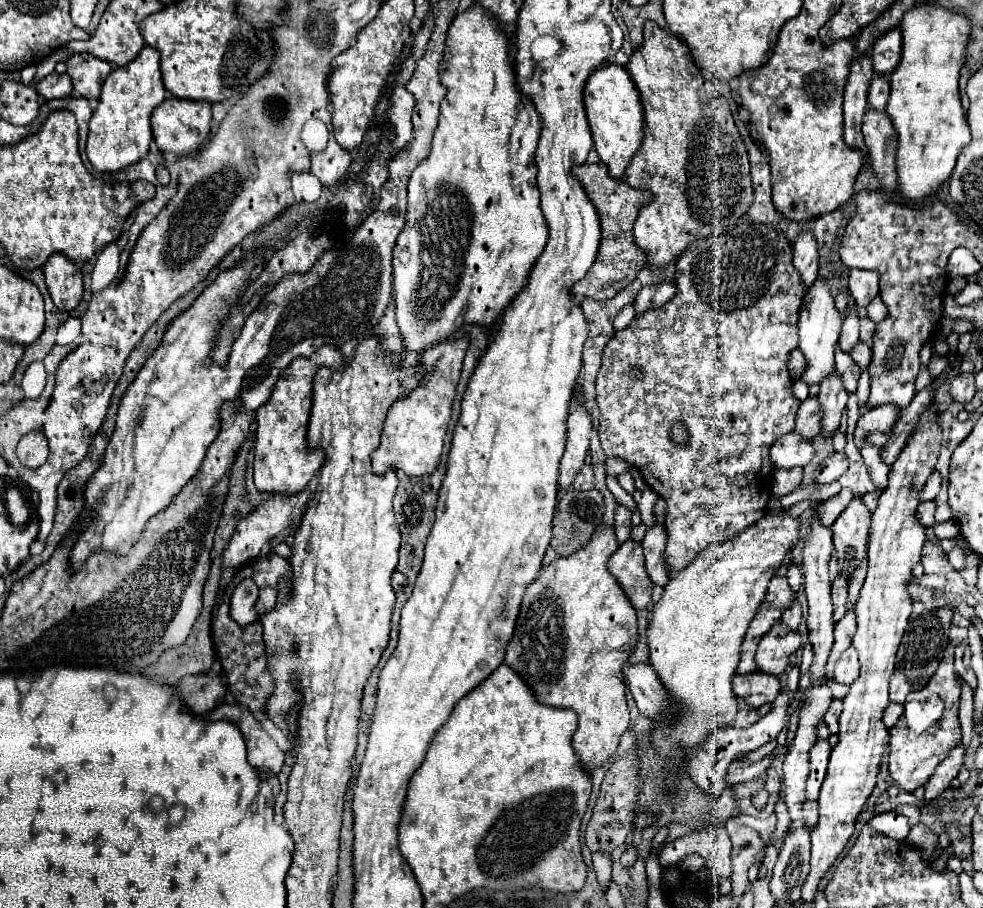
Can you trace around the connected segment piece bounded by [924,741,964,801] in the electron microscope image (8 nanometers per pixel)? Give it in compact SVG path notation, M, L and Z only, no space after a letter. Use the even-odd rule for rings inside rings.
M960 741L960 743L954 747L954 751L950 751L950 753L946 755L946 759L936 767L934 775L932 775L930 781L926 783L926 795L924 795L924 799L930 801L930 799L940 797L940 793L946 791L946 789L950 787L950 781L958 775L962 761L964 761L964 745L962 745L962 741Z

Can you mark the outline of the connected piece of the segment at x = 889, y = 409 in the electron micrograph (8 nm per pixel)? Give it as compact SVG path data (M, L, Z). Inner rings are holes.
M882 405L882 407L876 407L876 409L870 409L866 411L858 425L856 425L856 431L854 431L854 443L860 447L866 439L868 433L886 433L892 429L892 425L896 423L900 415L900 409L896 409L894 405Z

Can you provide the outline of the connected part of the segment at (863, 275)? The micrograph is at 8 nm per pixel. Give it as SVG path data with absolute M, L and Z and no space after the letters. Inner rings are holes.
M852 269L850 271L850 291L860 307L868 307L868 303L878 295L880 275L868 269Z

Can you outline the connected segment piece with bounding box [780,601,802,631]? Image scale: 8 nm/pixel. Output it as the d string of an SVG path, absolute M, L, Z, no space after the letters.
M798 601L790 607L790 609L786 609L784 611L784 615L782 615L782 623L786 623L790 629L798 629L798 625L800 625L800 619L802 619L802 609L800 609L800 605L798 605Z

